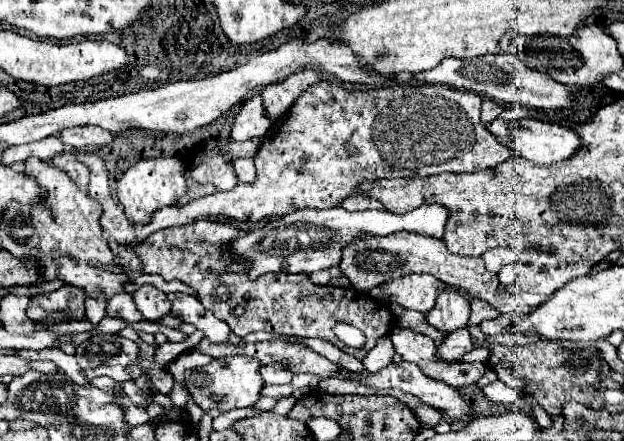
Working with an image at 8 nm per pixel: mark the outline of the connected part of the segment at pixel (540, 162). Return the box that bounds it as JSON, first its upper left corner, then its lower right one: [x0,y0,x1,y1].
[509,120,581,166]

